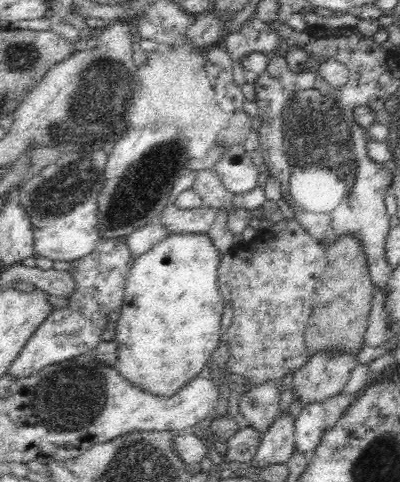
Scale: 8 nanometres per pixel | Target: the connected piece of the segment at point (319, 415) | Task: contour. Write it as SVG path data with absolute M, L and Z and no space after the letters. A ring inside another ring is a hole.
M311 402L303 406L295 419L296 449L311 454L321 442L326 428L327 404Z

